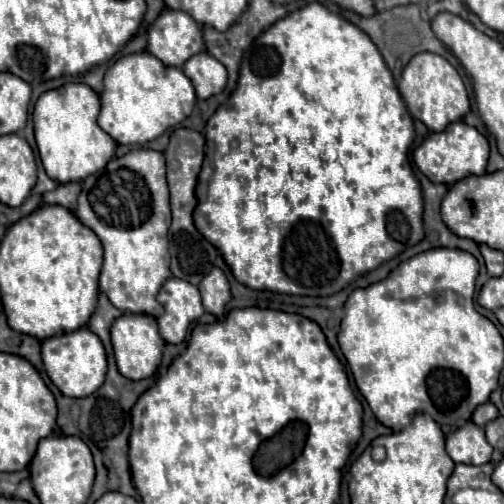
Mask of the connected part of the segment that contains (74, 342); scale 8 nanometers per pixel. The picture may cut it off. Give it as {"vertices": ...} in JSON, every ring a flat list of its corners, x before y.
{"vertices":[[80,328,78,332,54,336,50,340,42,340,42,362,48,378,54,386,70,398,86,398,94,394,106,376,106,352,100,338,88,328]]}

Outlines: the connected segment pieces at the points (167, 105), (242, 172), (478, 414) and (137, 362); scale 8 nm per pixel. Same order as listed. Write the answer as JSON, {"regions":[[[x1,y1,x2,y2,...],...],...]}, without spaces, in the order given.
{"regions":[[[140,52,124,56,108,68,100,102,100,128,110,134,116,144,128,146,156,140,168,128,186,120,192,114,196,96,190,78,180,68,164,68,156,56,150,56,150,52]],[[312,2,300,8,298,12,292,12,290,16,278,20,278,24,270,26,266,32,262,32,262,36,258,36,258,40,254,40,252,48,246,50,246,56,242,60,236,90,228,98,228,102,222,104,212,114,206,126,208,156,198,176,198,186,196,186,198,208,194,212,194,224,200,230,200,234,220,250,234,278,240,284,252,290,270,290,276,294,332,296,340,292,344,286,348,286,350,282,354,282,358,276,368,274,370,270,378,268,386,260,394,258,396,254,400,254,408,246,418,244,424,238,422,188,414,176,408,156,410,146,414,142,414,122,394,84,388,66,382,60,382,54,360,28,354,28,354,24,330,12,322,4]],[[486,402,486,404,482,404,482,408,476,408,476,410,474,410,472,422,474,422,476,426,484,428,488,422,496,420,496,416,498,416,498,410,496,410,496,406,494,406,492,402]],[[124,314,112,324,110,332,112,332,112,346,120,374,130,380,150,378,162,362,162,348,164,348,156,320,146,314]]]}

